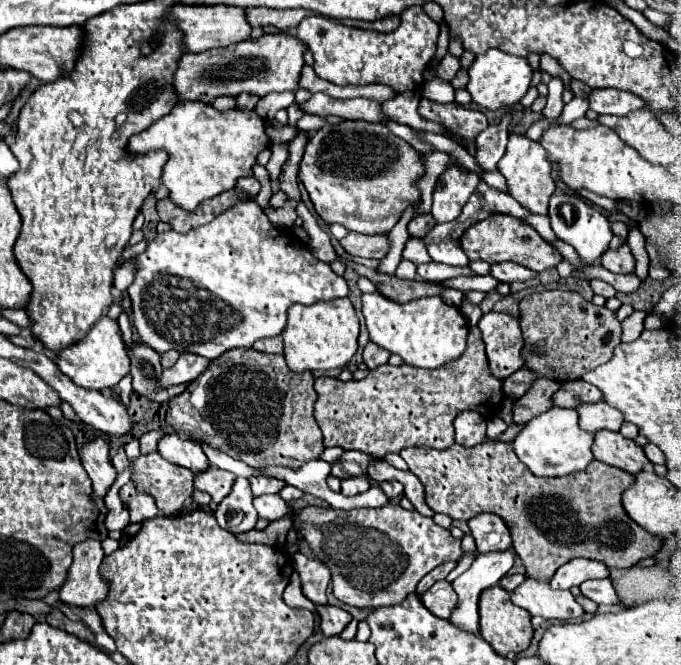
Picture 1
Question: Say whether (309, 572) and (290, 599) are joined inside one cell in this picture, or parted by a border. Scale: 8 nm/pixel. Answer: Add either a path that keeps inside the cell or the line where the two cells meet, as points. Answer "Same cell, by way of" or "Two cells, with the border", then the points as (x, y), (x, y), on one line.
Two cells, with the border (294, 572), (297, 572), (299, 574), (303, 593), (309, 599), (311, 599), (311, 601), (313, 601), (313, 603), (315, 603), (316, 606)

